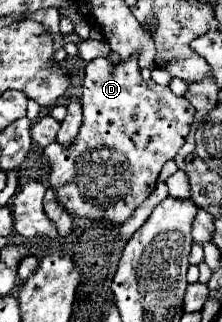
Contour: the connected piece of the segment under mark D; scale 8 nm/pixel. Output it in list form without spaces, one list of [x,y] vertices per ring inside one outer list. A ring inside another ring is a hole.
[[[137,55],[123,63],[113,65],[105,57],[97,57],[87,63],[83,79],[83,125],[71,147],[63,147],[57,141],[43,149],[45,159],[51,165],[49,183],[59,197],[59,203],[75,217],[107,219],[111,223],[125,223],[133,211],[153,193],[157,177],[165,161],[173,159],[183,147],[191,129],[195,109],[185,97],[175,95],[169,87],[153,81],[143,81],[139,73]]]

